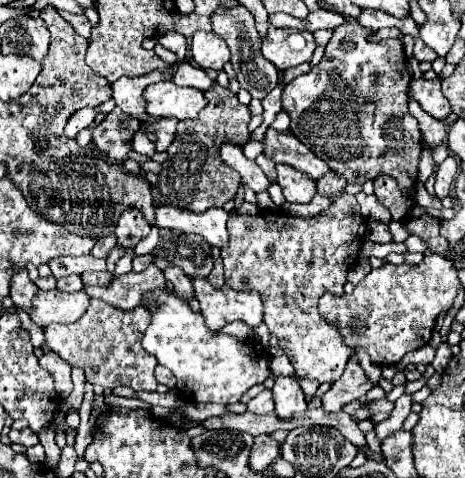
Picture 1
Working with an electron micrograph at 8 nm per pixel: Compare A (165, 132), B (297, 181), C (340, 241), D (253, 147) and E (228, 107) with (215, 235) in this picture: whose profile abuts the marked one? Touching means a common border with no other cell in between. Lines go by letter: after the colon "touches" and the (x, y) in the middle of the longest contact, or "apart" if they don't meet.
A: apart
B: apart
C: touches (227, 232)
D: apart
E: touches (190, 210)

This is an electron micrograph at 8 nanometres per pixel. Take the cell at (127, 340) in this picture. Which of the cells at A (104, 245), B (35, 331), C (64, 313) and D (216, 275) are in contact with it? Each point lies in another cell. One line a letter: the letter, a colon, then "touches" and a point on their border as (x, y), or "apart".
A: apart
B: touches (44, 336)
C: touches (70, 323)
D: apart

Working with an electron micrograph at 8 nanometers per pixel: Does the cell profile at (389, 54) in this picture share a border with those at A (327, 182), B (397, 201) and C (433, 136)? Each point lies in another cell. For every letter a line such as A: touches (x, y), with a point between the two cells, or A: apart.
A: touches (341, 174)
B: touches (398, 185)
C: touches (416, 120)

